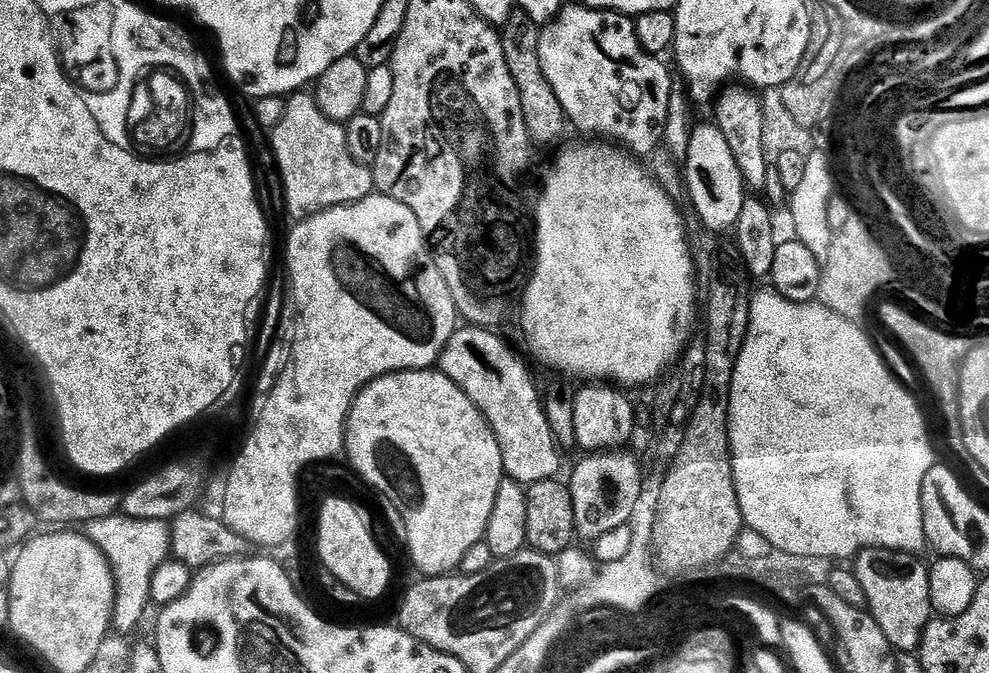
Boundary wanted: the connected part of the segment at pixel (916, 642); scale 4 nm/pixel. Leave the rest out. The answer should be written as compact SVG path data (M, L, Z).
M867 548L855 557L856 580L860 583L863 603L878 622L890 646L900 654L912 654L919 649L926 626L934 618L930 602L929 565L919 564L917 557L905 552L891 552L885 548Z

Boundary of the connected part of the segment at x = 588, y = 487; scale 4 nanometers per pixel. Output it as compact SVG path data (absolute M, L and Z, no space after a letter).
M620 450L588 454L583 458L585 460L572 472L570 491L575 535L591 542L633 519L632 507L640 500L640 468L635 464L637 461L633 455Z

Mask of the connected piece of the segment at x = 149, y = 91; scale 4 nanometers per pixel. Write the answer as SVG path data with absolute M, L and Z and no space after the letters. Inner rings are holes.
M150 66L142 80L143 83L148 83L148 88L137 86L132 92L132 104L126 109L126 138L132 138L132 134L138 134L138 156L142 158L142 164L152 165L154 162L166 162L170 158L168 152L176 150L178 146L184 150L186 144L193 140L194 112L190 112L190 106L188 106L188 98L192 96L192 90L186 84L185 77L172 68Z

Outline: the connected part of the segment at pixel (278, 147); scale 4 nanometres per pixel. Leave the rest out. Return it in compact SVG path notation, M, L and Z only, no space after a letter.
M307 91L291 93L286 101L285 113L270 132L270 138L276 164L280 167L280 180L284 183L284 204L293 221L307 220L328 208L353 204L373 195L372 169L356 162L350 154L345 125L326 118L326 114L318 110L315 95Z

